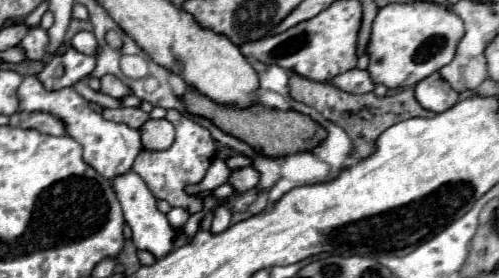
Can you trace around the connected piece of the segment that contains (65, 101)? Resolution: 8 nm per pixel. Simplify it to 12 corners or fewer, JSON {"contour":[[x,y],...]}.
{"contour":[[25,76],[23,112],[63,118],[83,160],[107,180],[143,150],[139,130],[105,120],[71,90]]}

